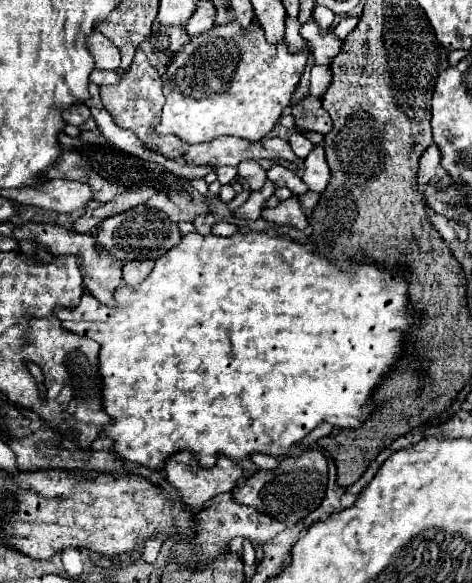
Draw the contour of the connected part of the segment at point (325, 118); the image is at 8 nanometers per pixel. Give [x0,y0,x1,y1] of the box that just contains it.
[292,97,332,135]

